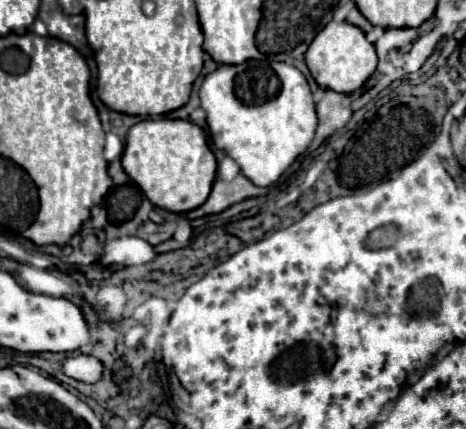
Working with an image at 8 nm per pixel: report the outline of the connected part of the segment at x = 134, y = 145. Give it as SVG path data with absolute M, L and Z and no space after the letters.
M147 118L131 126L121 164L127 176L151 200L151 204L179 214L195 210L207 200L217 168L203 130L189 120L169 118Z

